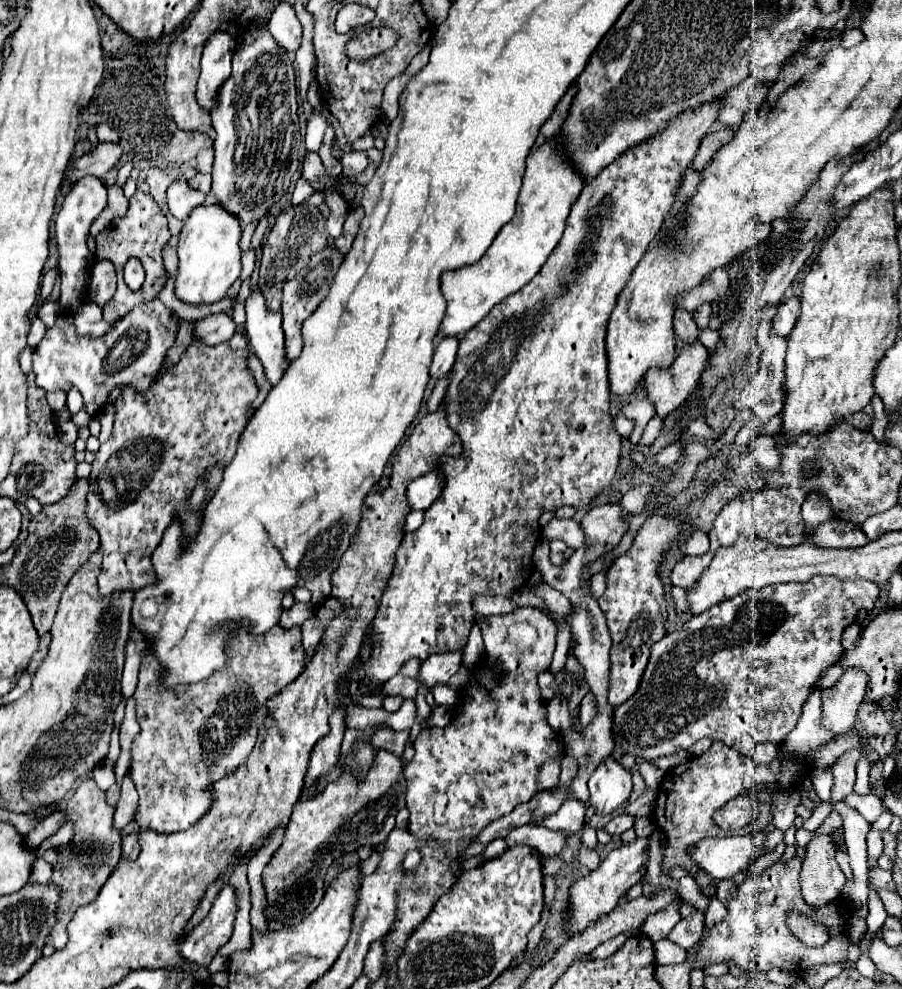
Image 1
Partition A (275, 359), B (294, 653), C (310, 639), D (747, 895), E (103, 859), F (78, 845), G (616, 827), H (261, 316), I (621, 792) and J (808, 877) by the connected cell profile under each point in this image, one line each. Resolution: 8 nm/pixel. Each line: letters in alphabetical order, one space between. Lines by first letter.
A H
B
C
D
E F
G
I
J

